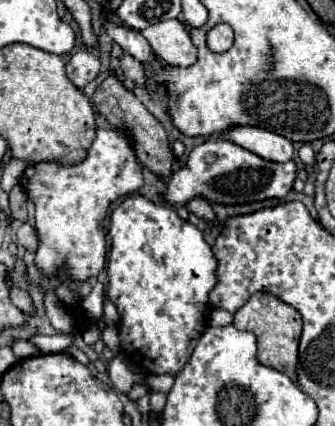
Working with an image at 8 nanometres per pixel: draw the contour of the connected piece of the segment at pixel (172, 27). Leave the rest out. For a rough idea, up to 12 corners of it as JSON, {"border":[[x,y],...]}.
{"border":[[180,19],[142,35],[166,63],[190,67],[196,47]]}

